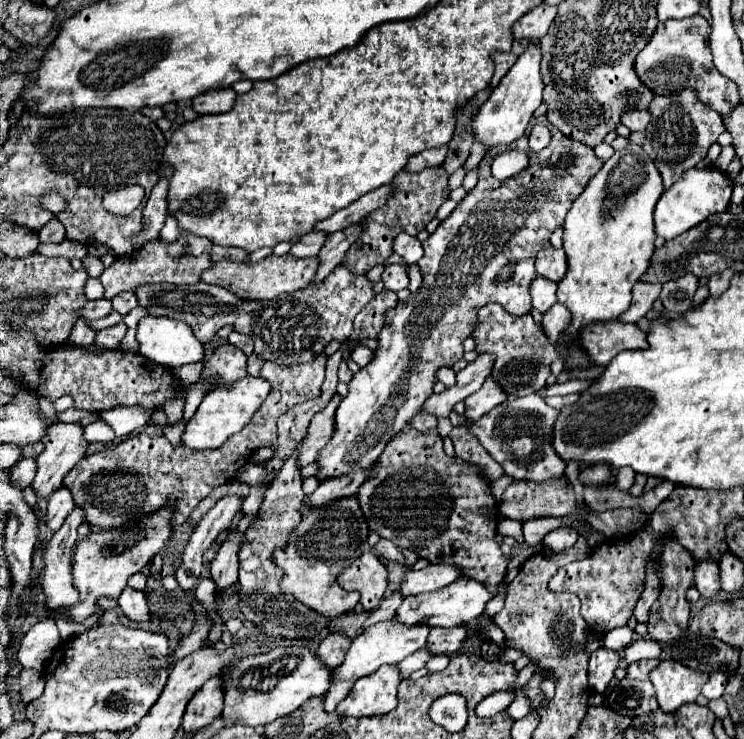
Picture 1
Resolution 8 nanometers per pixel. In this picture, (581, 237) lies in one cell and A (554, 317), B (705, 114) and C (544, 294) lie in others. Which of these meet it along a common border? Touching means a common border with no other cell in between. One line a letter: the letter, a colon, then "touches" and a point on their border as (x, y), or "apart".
A: touches (570, 319)
B: touches (651, 159)
C: touches (555, 293)

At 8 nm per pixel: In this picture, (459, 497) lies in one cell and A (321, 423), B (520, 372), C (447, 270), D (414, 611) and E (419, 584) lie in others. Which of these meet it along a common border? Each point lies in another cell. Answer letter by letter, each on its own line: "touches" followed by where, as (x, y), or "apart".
A: apart
B: apart
C: touches (388, 441)
D: touches (477, 583)
E: touches (447, 564)

